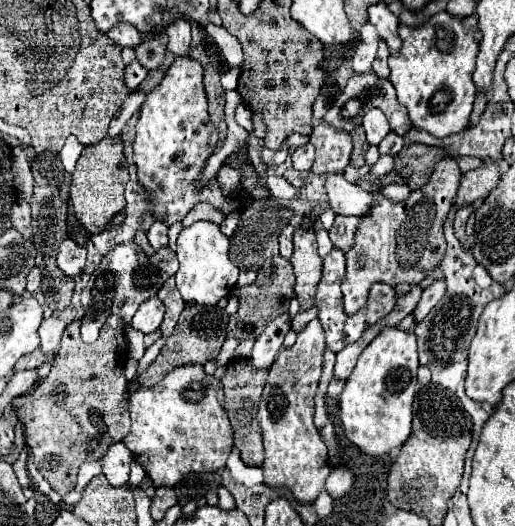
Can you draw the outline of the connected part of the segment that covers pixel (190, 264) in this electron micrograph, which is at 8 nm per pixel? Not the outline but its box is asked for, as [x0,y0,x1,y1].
[176,222,238,306]

